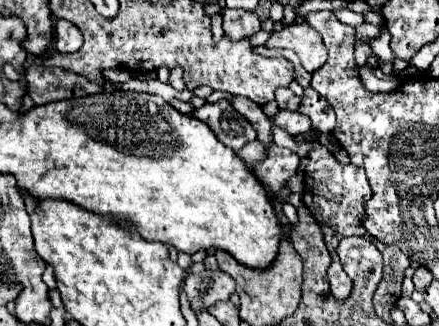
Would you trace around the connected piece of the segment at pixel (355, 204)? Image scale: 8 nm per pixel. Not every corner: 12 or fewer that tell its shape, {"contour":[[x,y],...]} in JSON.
{"contour":[[313,142],[303,204],[333,258],[329,284],[345,302],[351,278],[337,244],[373,238],[365,226],[365,170],[339,164]]}

